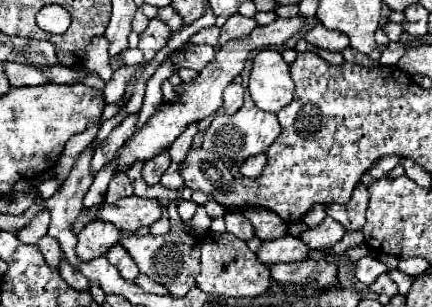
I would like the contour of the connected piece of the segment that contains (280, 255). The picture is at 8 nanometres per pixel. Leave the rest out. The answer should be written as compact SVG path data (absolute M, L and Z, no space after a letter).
M285 236L279 240L263 242L261 250L257 252L257 258L263 264L275 264L275 262L301 262L309 258L309 246L301 238Z

